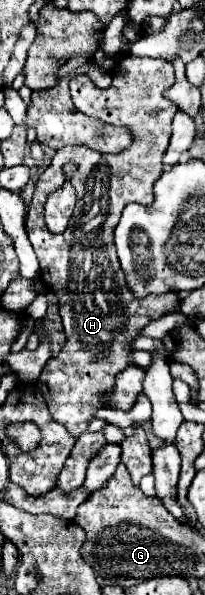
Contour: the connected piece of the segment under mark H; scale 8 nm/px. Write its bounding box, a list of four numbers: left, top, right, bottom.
[26,55,180,437]

